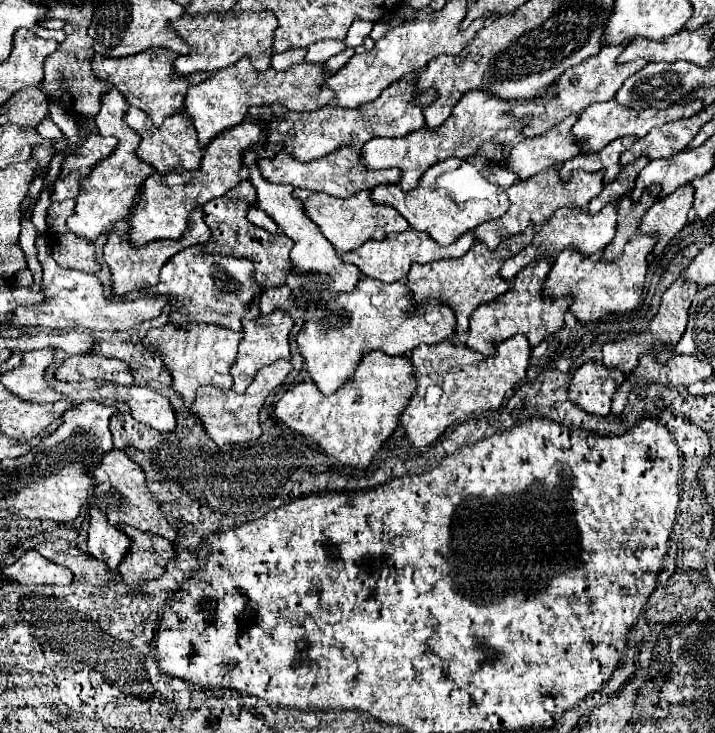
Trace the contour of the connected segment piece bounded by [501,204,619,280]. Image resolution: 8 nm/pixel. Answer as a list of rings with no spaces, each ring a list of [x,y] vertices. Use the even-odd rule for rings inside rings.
[[[607,204],[599,214],[589,214],[585,210],[579,210],[579,208],[559,208],[551,218],[549,222],[537,226],[537,232],[535,232],[535,238],[533,238],[533,244],[529,244],[527,248],[523,248],[519,254],[511,256],[509,260],[505,260],[503,268],[501,268],[501,276],[505,280],[513,280],[515,274],[525,268],[533,258],[539,260],[543,256],[557,256],[559,252],[563,252],[565,248],[577,248],[581,250],[583,254],[591,256],[595,254],[597,250],[605,248],[613,236],[615,236],[615,226],[619,222],[619,216],[617,216],[617,206],[615,204]]]

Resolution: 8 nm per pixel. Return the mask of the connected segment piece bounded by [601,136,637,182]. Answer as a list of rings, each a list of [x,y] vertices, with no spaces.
[[[625,136],[625,138],[617,138],[611,144],[607,144],[601,150],[601,162],[605,168],[605,182],[611,182],[613,178],[617,178],[617,174],[621,172],[621,164],[619,164],[619,156],[623,154],[623,150],[627,150],[637,138],[633,136]]]

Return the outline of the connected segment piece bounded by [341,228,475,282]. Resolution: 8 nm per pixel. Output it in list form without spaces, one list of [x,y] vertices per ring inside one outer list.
[[[409,228],[401,234],[387,236],[387,240],[367,240],[361,248],[357,248],[353,252],[345,252],[341,256],[341,260],[349,262],[349,264],[355,264],[365,276],[369,276],[373,280],[401,282],[401,280],[407,278],[407,272],[409,272],[413,262],[427,264],[427,262],[435,262],[435,260],[441,260],[441,258],[457,258],[457,256],[463,256],[465,252],[469,252],[469,248],[473,244],[475,244],[475,236],[471,232],[465,232],[451,246],[441,246],[427,232],[419,232],[419,230]]]

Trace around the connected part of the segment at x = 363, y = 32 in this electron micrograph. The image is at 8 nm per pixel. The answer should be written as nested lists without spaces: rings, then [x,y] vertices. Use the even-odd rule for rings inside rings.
[[[355,20],[355,24],[349,28],[349,34],[345,38],[347,46],[349,48],[357,48],[363,44],[363,40],[371,34],[371,28],[373,28],[373,22],[363,22],[363,20]]]

